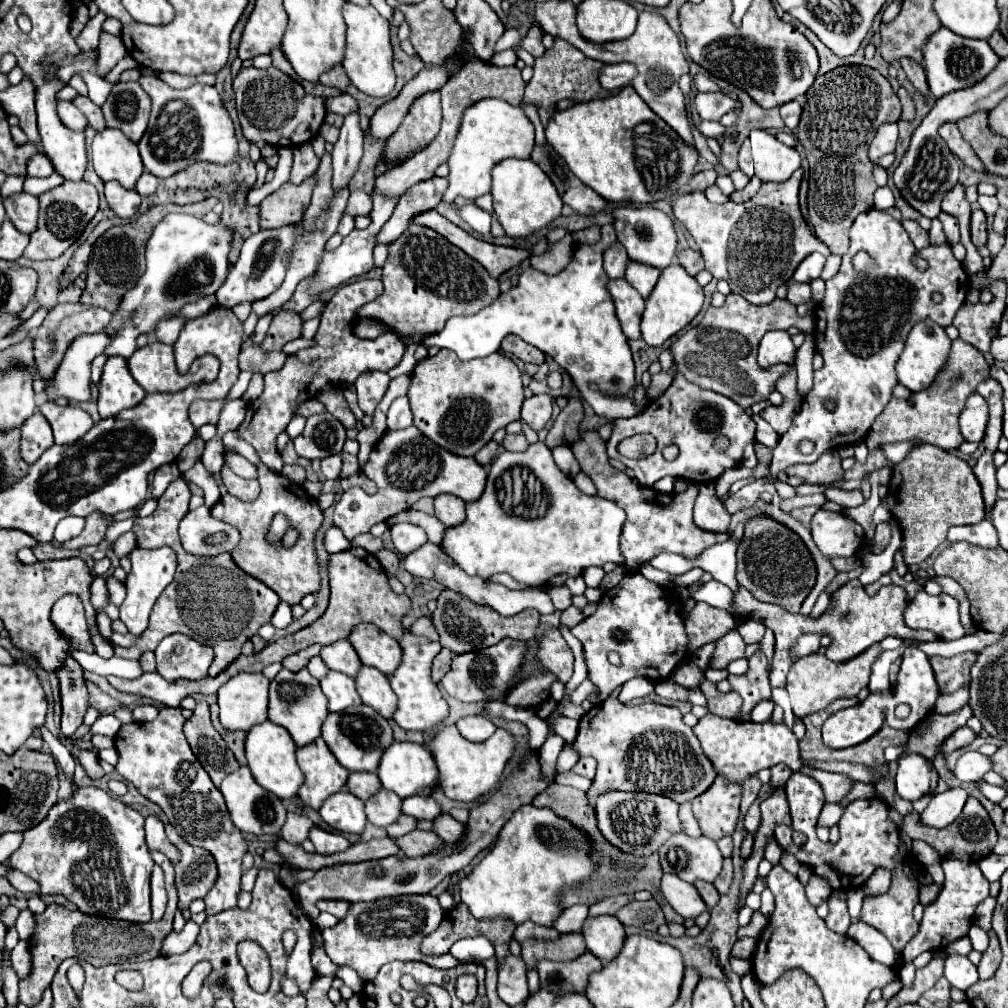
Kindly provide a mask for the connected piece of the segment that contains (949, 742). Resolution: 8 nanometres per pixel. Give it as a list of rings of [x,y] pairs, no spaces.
[[[963,726],[963,728],[959,728],[957,732],[953,732],[953,734],[941,744],[941,752],[951,754],[951,752],[955,752],[955,750],[971,744],[975,738],[977,738],[977,734],[975,734],[969,726]]]

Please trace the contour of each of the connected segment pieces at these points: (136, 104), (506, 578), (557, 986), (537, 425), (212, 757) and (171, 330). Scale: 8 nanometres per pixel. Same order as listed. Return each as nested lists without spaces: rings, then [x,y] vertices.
[[[117,82],[103,104],[105,122],[109,128],[123,130],[131,140],[139,142],[149,120],[151,100],[139,82]]]
[[[507,573],[496,574],[491,577],[493,582],[502,584],[511,590],[525,590],[529,589],[529,586],[518,583]]]
[[[585,952],[583,956],[571,962],[541,960],[537,964],[541,988],[549,988],[549,992],[557,992],[557,994],[565,994],[565,992],[583,994],[589,982],[589,974],[599,972],[601,968],[603,962],[597,960],[597,956],[593,956],[591,952]]]
[[[547,394],[531,396],[523,402],[521,420],[525,420],[535,432],[545,428],[549,418],[551,418],[551,398]]]
[[[197,698],[193,718],[185,722],[185,736],[195,752],[197,760],[203,764],[213,784],[219,788],[221,780],[239,768],[233,752],[227,748],[221,734],[215,732],[209,720],[209,704],[203,698]]]
[[[169,318],[169,320],[161,320],[161,324],[157,324],[157,332],[155,332],[155,340],[161,344],[173,344],[181,332],[185,324],[185,318]]]

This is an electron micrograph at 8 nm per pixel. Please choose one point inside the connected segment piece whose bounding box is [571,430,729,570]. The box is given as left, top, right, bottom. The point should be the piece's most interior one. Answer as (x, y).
(656, 522)

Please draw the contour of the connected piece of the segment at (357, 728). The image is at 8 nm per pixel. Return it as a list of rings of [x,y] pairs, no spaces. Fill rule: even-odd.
[[[363,704],[345,712],[329,714],[323,722],[323,740],[331,748],[337,762],[349,772],[375,772],[383,752],[393,744],[393,730],[383,716]]]

